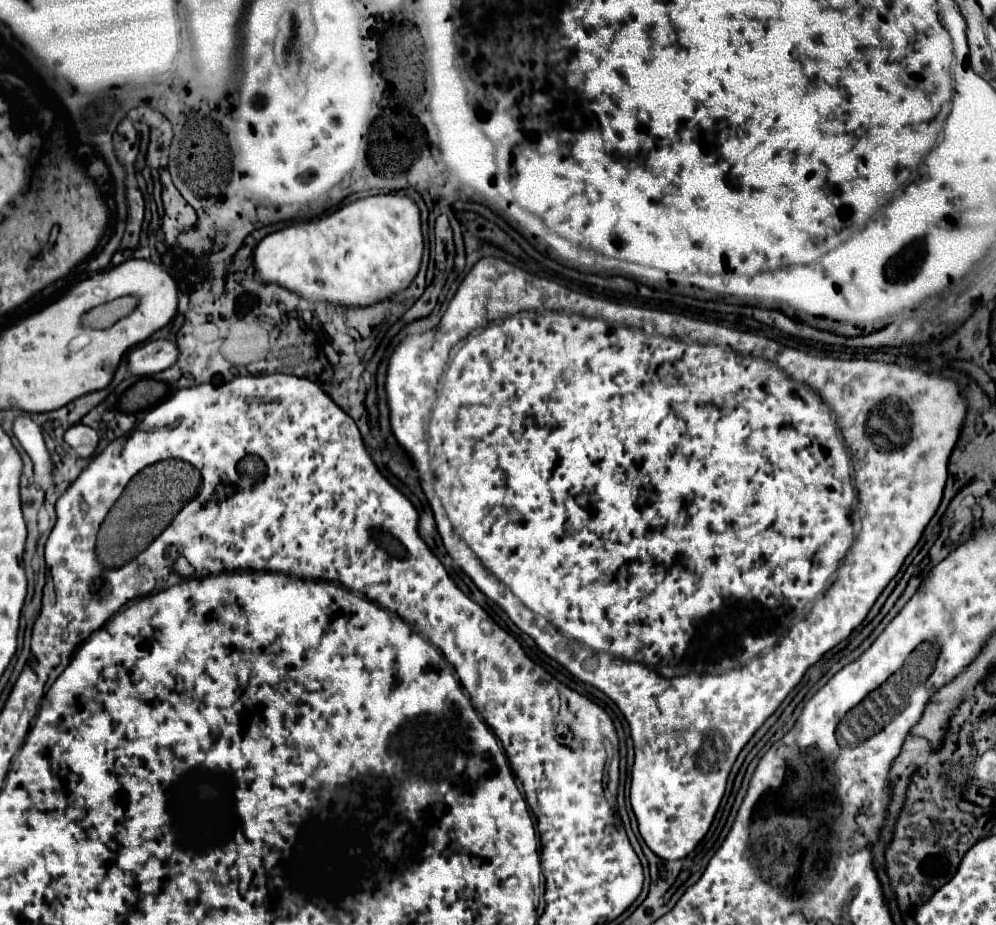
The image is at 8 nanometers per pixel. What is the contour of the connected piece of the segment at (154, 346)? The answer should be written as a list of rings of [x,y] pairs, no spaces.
[[[154,339],[146,341],[144,345],[136,347],[128,355],[130,371],[142,377],[150,377],[154,373],[160,373],[176,363],[180,355],[180,349],[170,339]]]

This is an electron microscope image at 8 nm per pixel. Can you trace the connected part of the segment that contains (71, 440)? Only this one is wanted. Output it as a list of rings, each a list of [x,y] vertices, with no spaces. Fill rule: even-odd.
[[[82,423],[68,429],[64,439],[78,453],[78,457],[84,457],[84,459],[90,457],[98,447],[98,433],[92,427],[86,427]]]

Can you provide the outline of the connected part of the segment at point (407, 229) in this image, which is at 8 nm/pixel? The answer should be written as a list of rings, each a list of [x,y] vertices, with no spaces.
[[[380,193],[356,199],[320,219],[300,221],[266,235],[254,251],[254,265],[262,281],[284,285],[304,299],[364,307],[406,289],[418,273],[422,251],[424,237],[416,201],[404,193]]]

